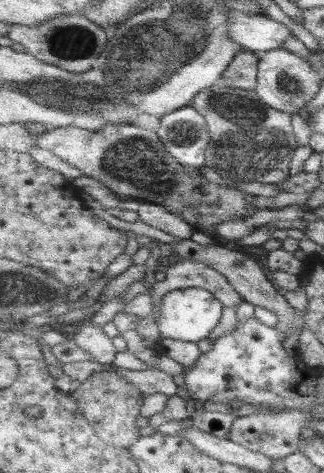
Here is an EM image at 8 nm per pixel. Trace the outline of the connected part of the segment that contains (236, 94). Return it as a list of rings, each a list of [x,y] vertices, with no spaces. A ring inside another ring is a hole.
[[[223,82],[200,92],[193,106],[207,118],[213,138],[207,164],[223,178],[264,184],[290,178],[290,164],[300,146],[292,126],[292,114],[265,103],[257,91],[234,88]]]

